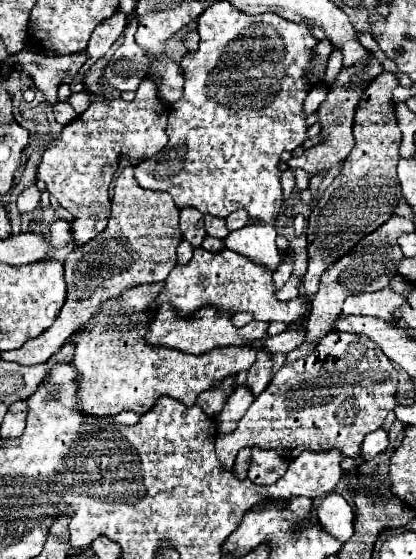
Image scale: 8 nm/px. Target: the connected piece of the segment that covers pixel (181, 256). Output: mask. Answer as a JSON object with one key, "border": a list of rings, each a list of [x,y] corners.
{"border":[[[181,241],[181,245],[177,247],[177,263],[179,265],[185,265],[187,259],[193,257],[193,247],[189,241]]]}

